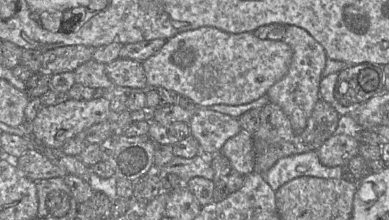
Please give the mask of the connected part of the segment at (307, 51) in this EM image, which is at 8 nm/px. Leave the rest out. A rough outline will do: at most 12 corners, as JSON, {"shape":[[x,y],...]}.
{"shape":[[298,26],[282,40],[292,49],[285,76],[266,95],[305,129],[327,60],[319,42]]}

